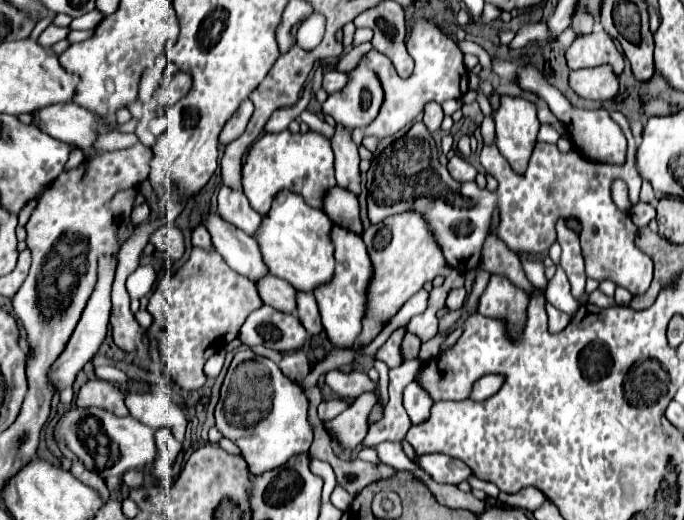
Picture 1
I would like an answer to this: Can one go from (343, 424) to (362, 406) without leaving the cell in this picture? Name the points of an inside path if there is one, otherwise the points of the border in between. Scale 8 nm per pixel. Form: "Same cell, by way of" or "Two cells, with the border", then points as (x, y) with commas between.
Same cell, by way of (351, 413)

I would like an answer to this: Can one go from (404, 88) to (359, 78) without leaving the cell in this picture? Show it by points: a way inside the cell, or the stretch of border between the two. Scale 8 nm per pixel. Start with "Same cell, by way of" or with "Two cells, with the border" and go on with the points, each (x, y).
Two cells, with the border (363, 130), (368, 128), (368, 125), (376, 119), (384, 100), (384, 90), (381, 88), (380, 80), (364, 59)

